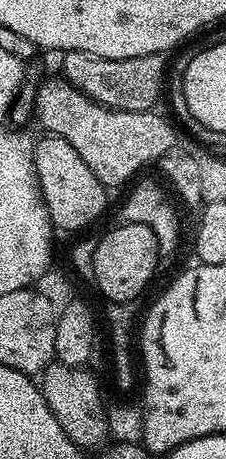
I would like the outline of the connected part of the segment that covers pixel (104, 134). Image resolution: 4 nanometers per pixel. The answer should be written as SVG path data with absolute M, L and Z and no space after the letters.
M61 77L46 79L38 83L38 92L35 97L34 115L36 122L43 127L43 132L57 135L58 138L68 141L76 153L84 160L84 165L96 173L96 177L102 182L102 186L107 189L118 187L121 183L129 184L135 178L141 167L157 164L169 151L175 150L174 127L162 115L157 115L157 110L148 111L117 111L111 107L100 105L92 101L84 93L80 93Z

